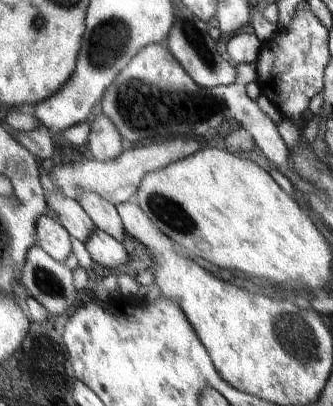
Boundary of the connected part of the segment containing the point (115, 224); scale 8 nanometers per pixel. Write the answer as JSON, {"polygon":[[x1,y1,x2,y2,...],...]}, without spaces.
{"polygon":[[86,191,86,193,78,193,78,197,75,199,84,211,88,213,92,223,98,228,104,231,112,237,122,243,126,239,126,233,124,233,124,226,120,215,116,211,115,204,110,203,107,199,104,199,101,195,94,193,94,191]]}

